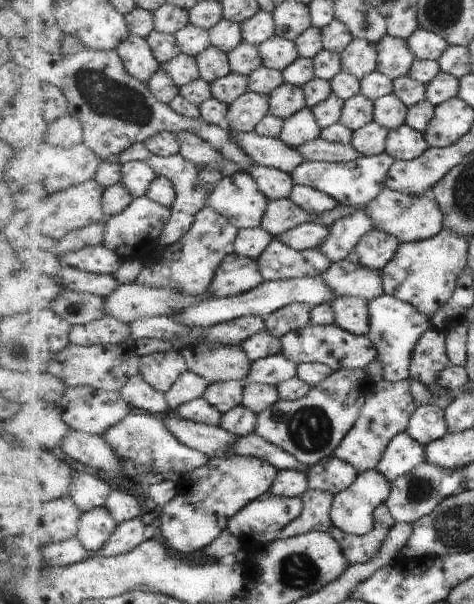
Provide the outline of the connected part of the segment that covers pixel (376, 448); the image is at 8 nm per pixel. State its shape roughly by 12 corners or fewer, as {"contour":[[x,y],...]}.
{"contour":[[413,379],[378,382],[335,455],[377,470],[419,409]]}

